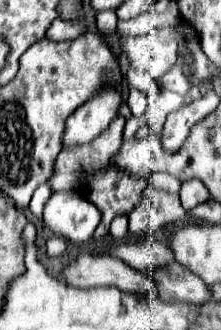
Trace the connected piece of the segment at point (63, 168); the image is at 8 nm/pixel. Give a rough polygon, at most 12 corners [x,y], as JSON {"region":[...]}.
{"region":[[123,118],[75,152],[61,152],[53,192],[79,190],[79,174],[109,164],[123,142]]}

